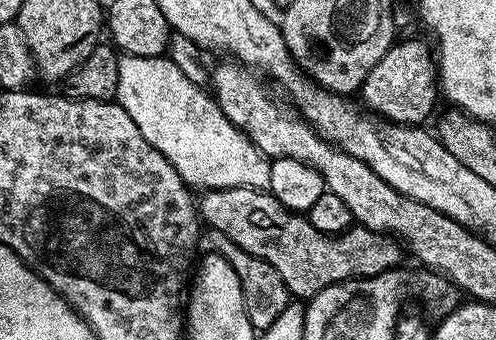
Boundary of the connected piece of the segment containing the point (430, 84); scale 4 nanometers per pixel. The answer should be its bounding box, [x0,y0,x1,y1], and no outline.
[360,39,440,126]

